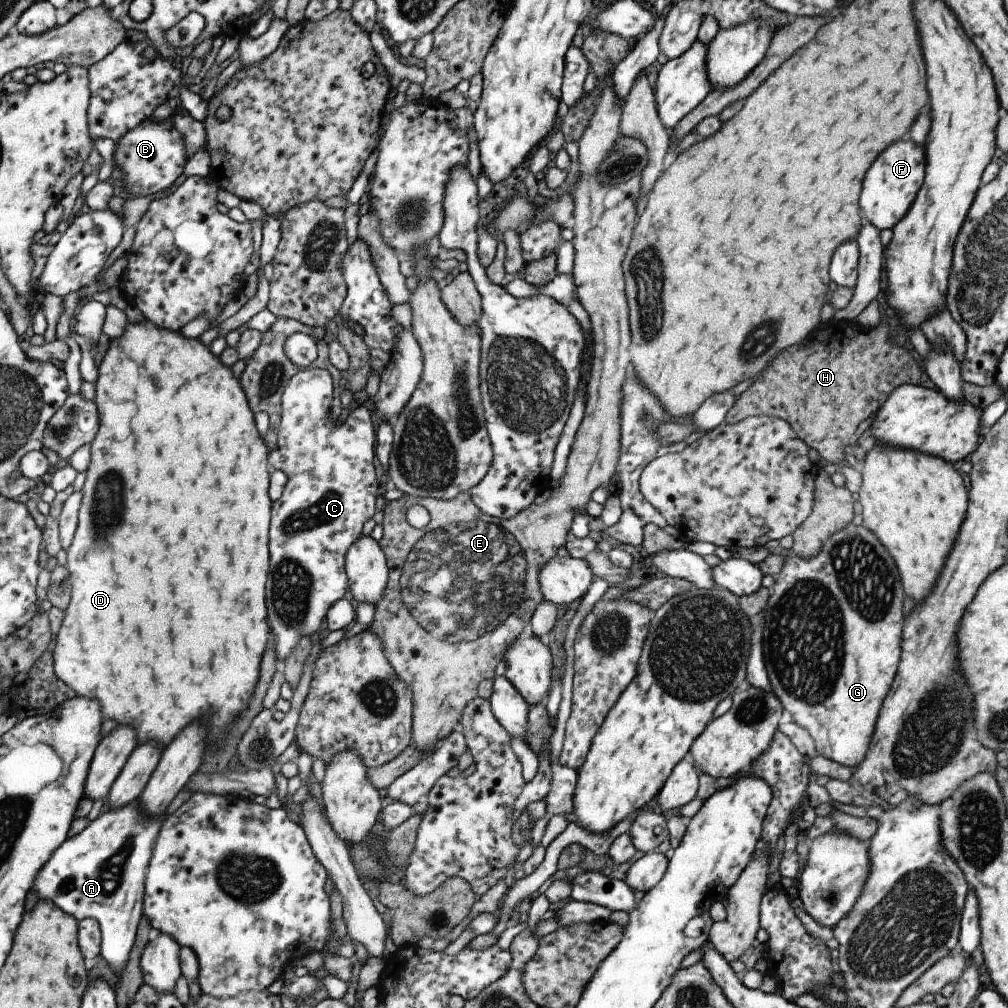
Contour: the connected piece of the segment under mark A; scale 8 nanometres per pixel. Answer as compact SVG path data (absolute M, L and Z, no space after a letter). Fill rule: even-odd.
M137 799L129 802L129 804L125 804L125 806L121 806L121 808L107 810L107 812L101 814L101 816L95 818L92 822L88 822L87 826L85 826L81 832L75 834L75 836L71 838L67 838L56 850L53 850L51 856L47 858L47 862L41 866L40 870L37 870L37 874L35 874L33 882L31 882L30 891L37 896L38 900L53 902L54 906L57 906L57 908L65 912L65 914L73 916L76 921L91 918L97 922L100 932L98 955L105 964L109 964L109 970L115 974L115 978L121 978L121 974L123 974L123 970L125 970L125 964L127 964L129 960L129 954L133 948L133 944L136 941L137 926L142 918L142 899L147 862L149 862L149 858L151 857L153 842L155 842L155 838L157 838L157 832L159 832L159 828L161 828L163 818L166 818L166 814L157 816L157 818L147 818L147 816L143 816L143 814L137 810Z

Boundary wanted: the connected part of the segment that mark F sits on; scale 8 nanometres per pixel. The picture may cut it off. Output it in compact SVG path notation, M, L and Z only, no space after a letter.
M901 138L901 142L891 142L885 150L881 150L879 158L873 160L861 184L859 206L867 222L879 231L893 228L907 214L921 188L923 178L923 148L915 146L907 138Z

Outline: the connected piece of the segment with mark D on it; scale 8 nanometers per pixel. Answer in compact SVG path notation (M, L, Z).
M137 322L137 324L129 324L125 326L123 334L115 340L109 340L109 346L105 350L105 356L101 362L99 362L98 376L94 383L94 398L95 407L97 410L98 430L90 443L90 462L85 470L85 483L80 490L82 500L78 509L78 516L76 519L76 528L69 548L67 548L67 562L65 568L69 574L69 586L70 597L68 604L61 607L63 619L61 620L57 634L53 638L53 651L52 651L52 672L57 678L61 680L67 688L69 688L75 696L79 698L89 698L89 700L97 700L99 704L99 710L101 712L101 720L112 719L116 722L117 726L131 726L133 724L133 732L135 732L136 744L143 744L143 742L155 742L159 748L164 749L179 734L179 730L183 730L185 724L189 724L193 718L201 718L201 716L207 716L211 726L205 726L207 728L207 734L205 734L205 748L203 750L217 750L221 748L223 740L227 740L227 728L229 724L237 718L237 714L247 706L249 698L253 692L253 686L257 684L257 678L259 677L259 664L261 662L261 656L265 652L266 644L268 642L269 628L265 624L265 598L263 598L263 584L265 584L265 576L267 576L267 526L269 526L269 498L267 498L267 478L269 478L269 472L267 472L267 448L265 448L265 442L259 438L257 430L255 430L255 424L253 424L253 413L249 410L243 390L239 386L238 378L235 378L231 374L230 368L223 366L218 356L213 356L209 351L209 347L203 346L198 339L183 338L179 331L171 332L171 330L161 330L157 326L153 326L151 322Z

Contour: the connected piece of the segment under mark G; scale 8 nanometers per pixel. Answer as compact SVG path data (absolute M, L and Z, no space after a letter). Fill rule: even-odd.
M852 523L829 536L817 556L801 560L790 553L784 560L781 572L768 590L763 611L761 651L767 680L773 695L782 709L790 714L792 722L809 733L816 754L853 770L866 756L877 712L889 692L899 662L903 620L903 590L899 574L891 556L877 538L863 526ZM805 660L813 660L813 668L809 668Z

